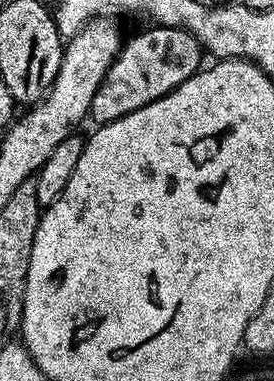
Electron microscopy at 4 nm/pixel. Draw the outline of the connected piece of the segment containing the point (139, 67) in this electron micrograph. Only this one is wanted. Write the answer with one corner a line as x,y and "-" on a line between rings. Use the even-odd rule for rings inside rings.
147,26
147,31
125,40
118,56
107,69
104,81
100,81
100,89
96,89
96,97
92,97
89,118
101,125
120,121
120,117
128,117
128,113
136,113
136,109
144,109
144,105
152,105
152,101
160,101
172,89
176,89
193,75
197,75
203,66
204,48
200,40
192,33
179,27

